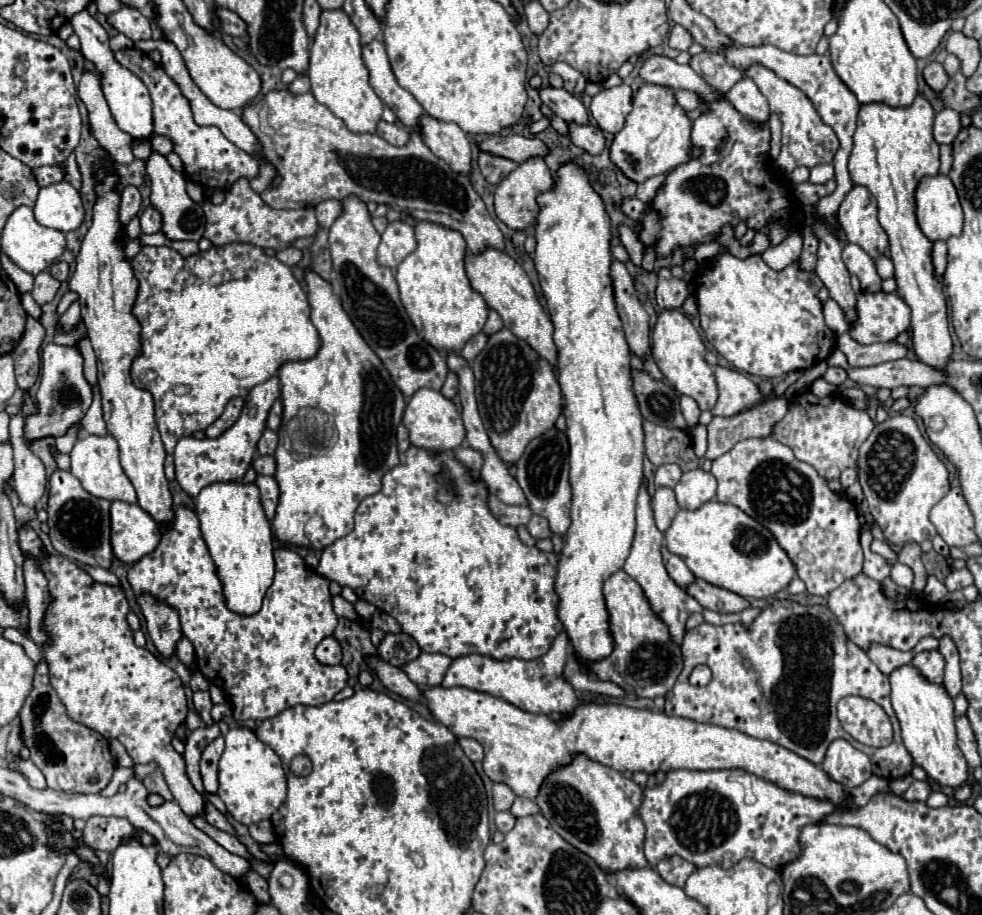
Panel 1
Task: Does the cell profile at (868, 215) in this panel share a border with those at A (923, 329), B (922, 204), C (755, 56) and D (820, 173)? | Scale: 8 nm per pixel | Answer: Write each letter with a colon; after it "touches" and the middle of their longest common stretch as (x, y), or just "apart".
A: touches (876, 211)
B: apart
C: touches (841, 202)
D: apart

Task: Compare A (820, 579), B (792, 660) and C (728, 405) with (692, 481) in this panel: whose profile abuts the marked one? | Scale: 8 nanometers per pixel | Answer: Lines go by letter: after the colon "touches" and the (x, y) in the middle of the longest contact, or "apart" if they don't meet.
A: touches (716, 483)
B: apart
C: apart

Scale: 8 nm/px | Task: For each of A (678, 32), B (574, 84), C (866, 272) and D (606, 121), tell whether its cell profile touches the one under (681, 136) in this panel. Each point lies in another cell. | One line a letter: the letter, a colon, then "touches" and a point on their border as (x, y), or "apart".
A: apart
B: apart
C: apart
D: touches (627, 115)

